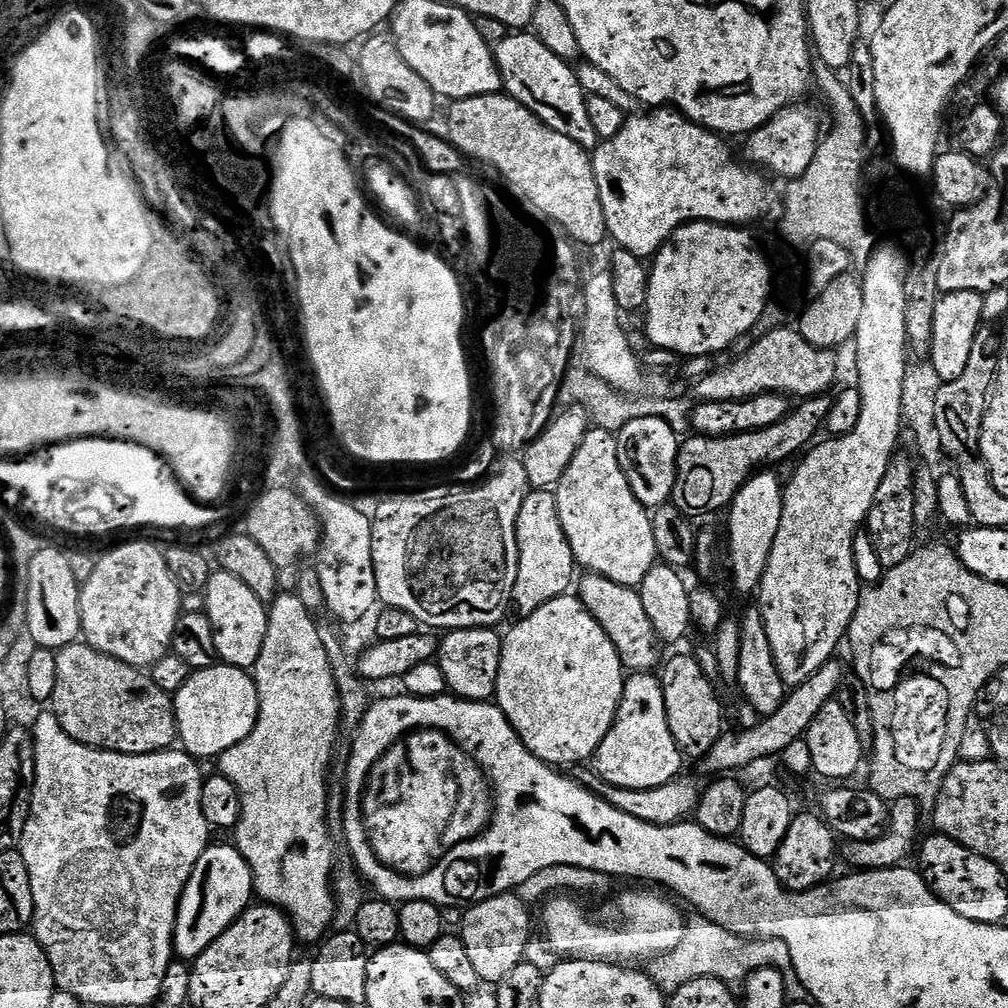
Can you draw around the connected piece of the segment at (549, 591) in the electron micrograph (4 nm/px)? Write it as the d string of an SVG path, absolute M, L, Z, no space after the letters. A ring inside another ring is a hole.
M532 490L522 502L522 510L518 514L516 527L518 538L518 582L514 586L512 603L517 617L523 618L542 610L546 602L554 602L554 598L569 595L571 586L578 576L576 555L572 553L570 542L562 530L562 522L558 518L558 502L552 490Z

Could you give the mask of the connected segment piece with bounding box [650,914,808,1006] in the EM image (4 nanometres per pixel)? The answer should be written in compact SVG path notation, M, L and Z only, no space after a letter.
M694 914L687 919L682 942L676 944L674 950L662 956L656 956L650 962L652 980L660 986L666 994L677 992L695 978L714 977L727 984L738 984L747 981L748 977L760 969L776 968L781 973L788 972L784 977L784 985L790 986L787 994L789 1003L796 1004L802 998L804 1006L804 986L799 976L792 976L793 960L790 958L790 948L782 939L753 940L730 933L725 927L710 922L705 916Z

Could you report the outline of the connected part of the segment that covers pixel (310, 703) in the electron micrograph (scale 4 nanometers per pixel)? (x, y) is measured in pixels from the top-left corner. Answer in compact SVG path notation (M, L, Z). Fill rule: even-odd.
M281 594L276 597L268 608L268 629L266 630L266 642L262 644L262 654L258 658L254 669L254 679L256 681L256 689L260 695L260 713L258 714L258 722L254 726L254 730L246 738L242 738L242 742L238 742L238 746L230 746L230 750L226 750L218 757L219 775L230 778L230 782L234 782L234 786L240 795L240 821L236 823L234 829L235 847L239 848L241 854L246 858L246 862L252 871L252 887L255 895L259 897L263 903L271 904L283 910L292 921L293 933L301 945L317 943L316 936L325 937L331 926L332 920L338 916L338 900L334 895L334 884L332 888L332 880L328 875L332 872L332 863L336 860L336 848L332 845L332 836L328 833L328 771L332 768L332 755L336 752L336 739L340 736L340 724L342 725L342 701L340 699L340 691L336 685L336 675L332 673L332 663L328 657L326 646L320 637L320 624L315 620L316 616L311 608L304 605L302 598L297 594Z

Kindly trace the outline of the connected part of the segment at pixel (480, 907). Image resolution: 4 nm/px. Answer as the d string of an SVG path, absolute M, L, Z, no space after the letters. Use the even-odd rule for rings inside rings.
M504 893L482 903L471 905L465 912L460 937L469 951L483 983L499 984L523 963L532 940L529 905L517 893Z

